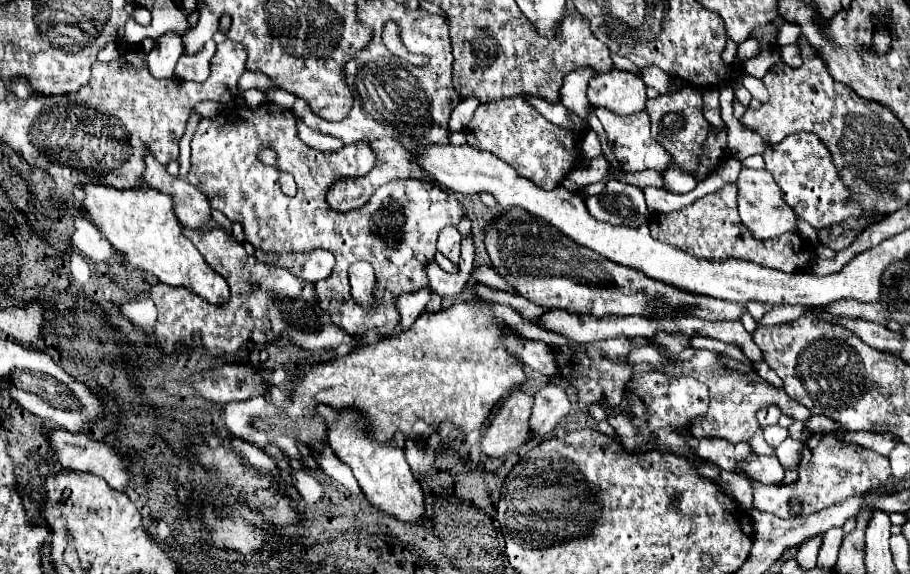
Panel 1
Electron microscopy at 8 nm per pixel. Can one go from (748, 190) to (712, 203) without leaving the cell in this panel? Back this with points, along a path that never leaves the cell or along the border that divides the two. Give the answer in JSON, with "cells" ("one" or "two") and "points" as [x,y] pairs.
{"cells":"two","points":[[736,183],[738,186],[738,213],[740,219],[756,239],[768,240],[782,237],[782,235],[793,234]]}

